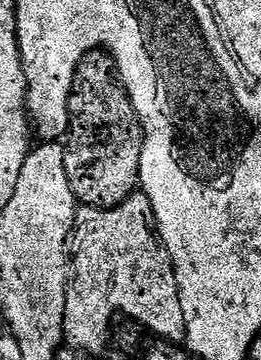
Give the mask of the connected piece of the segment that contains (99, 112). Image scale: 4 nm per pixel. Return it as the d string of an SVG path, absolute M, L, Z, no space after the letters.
M101 49L89 51L80 61L80 65L74 74L72 89L70 90L70 105L68 108L68 130L64 135L64 173L68 173L68 185L72 189L75 200L83 207L95 207L96 209L112 209L120 205L130 195L135 194L140 187L140 157L142 156L142 120L139 119L132 101L128 97L121 79L118 78L118 69L114 65L114 58L108 51Z

